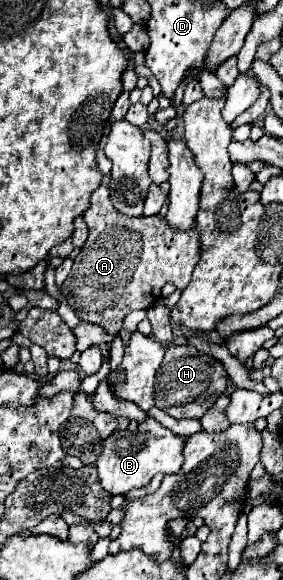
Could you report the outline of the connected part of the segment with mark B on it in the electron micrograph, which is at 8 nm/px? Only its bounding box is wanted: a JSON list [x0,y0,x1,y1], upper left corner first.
[96,416,184,494]

